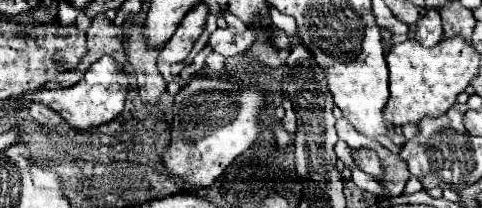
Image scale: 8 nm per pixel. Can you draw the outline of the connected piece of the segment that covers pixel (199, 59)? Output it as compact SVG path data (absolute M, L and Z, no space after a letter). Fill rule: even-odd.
M204 48L204 50L200 50L200 52L196 54L196 58L193 59L193 63L190 66L184 67L182 70L182 75L184 77L189 77L191 74L200 73L202 68L206 66L204 58L208 56L208 52L210 52L210 48Z

